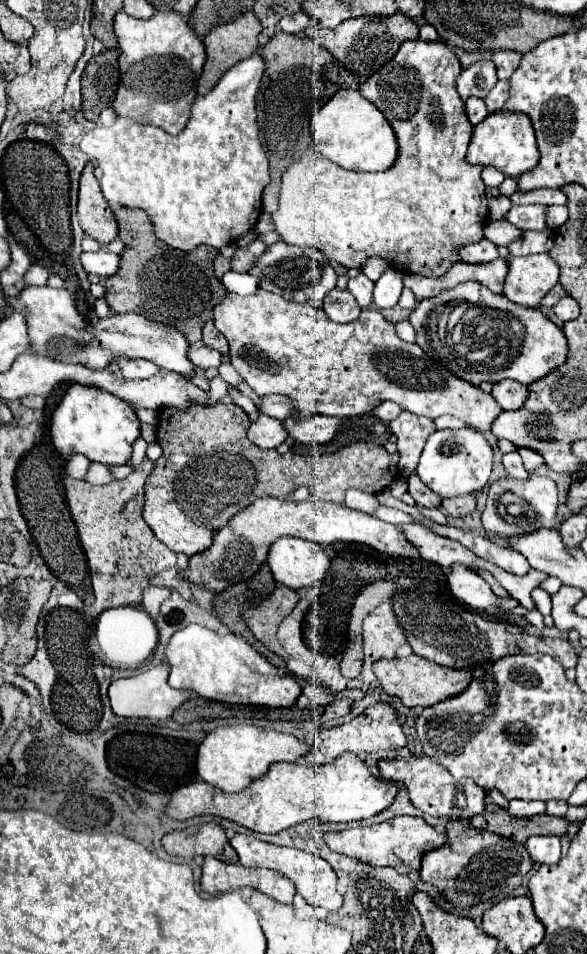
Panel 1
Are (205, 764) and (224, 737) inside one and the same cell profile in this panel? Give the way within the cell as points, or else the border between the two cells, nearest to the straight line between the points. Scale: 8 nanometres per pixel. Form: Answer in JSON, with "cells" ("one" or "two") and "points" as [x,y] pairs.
{"cells":"one","points":[[216,753]]}

